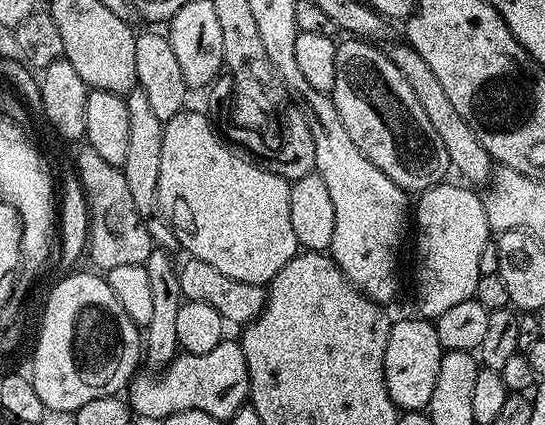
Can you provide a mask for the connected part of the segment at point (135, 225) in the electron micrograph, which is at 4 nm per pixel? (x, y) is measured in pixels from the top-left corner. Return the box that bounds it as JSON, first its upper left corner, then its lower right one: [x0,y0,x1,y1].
[76,146,156,273]

